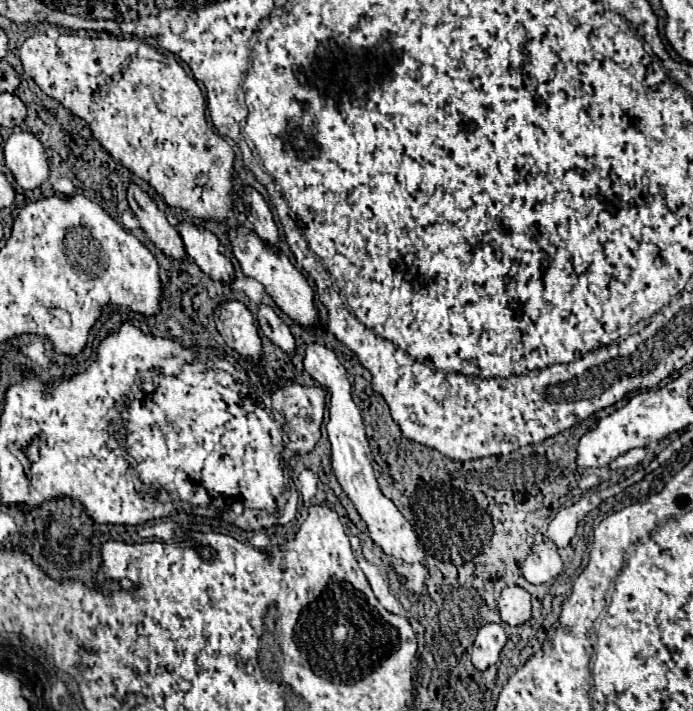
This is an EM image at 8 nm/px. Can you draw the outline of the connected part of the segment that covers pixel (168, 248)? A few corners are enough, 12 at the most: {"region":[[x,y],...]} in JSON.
{"region":[[148,192],[128,202],[150,242],[172,260],[188,260],[184,242]]}

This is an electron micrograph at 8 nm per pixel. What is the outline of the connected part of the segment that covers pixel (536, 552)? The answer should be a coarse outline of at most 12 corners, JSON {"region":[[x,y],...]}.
{"region":[[536,544],[522,566],[524,578],[536,586],[562,570],[558,552]]}

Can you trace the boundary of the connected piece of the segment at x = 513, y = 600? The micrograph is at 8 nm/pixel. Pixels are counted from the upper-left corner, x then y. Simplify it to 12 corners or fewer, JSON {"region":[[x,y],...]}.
{"region":[[524,588],[502,590],[502,622],[520,626],[530,620],[530,594]]}

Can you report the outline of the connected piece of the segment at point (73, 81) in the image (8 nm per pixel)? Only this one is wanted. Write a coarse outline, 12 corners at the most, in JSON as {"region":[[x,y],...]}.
{"region":[[66,32],[24,72],[168,206],[226,222],[234,150],[174,58]]}

